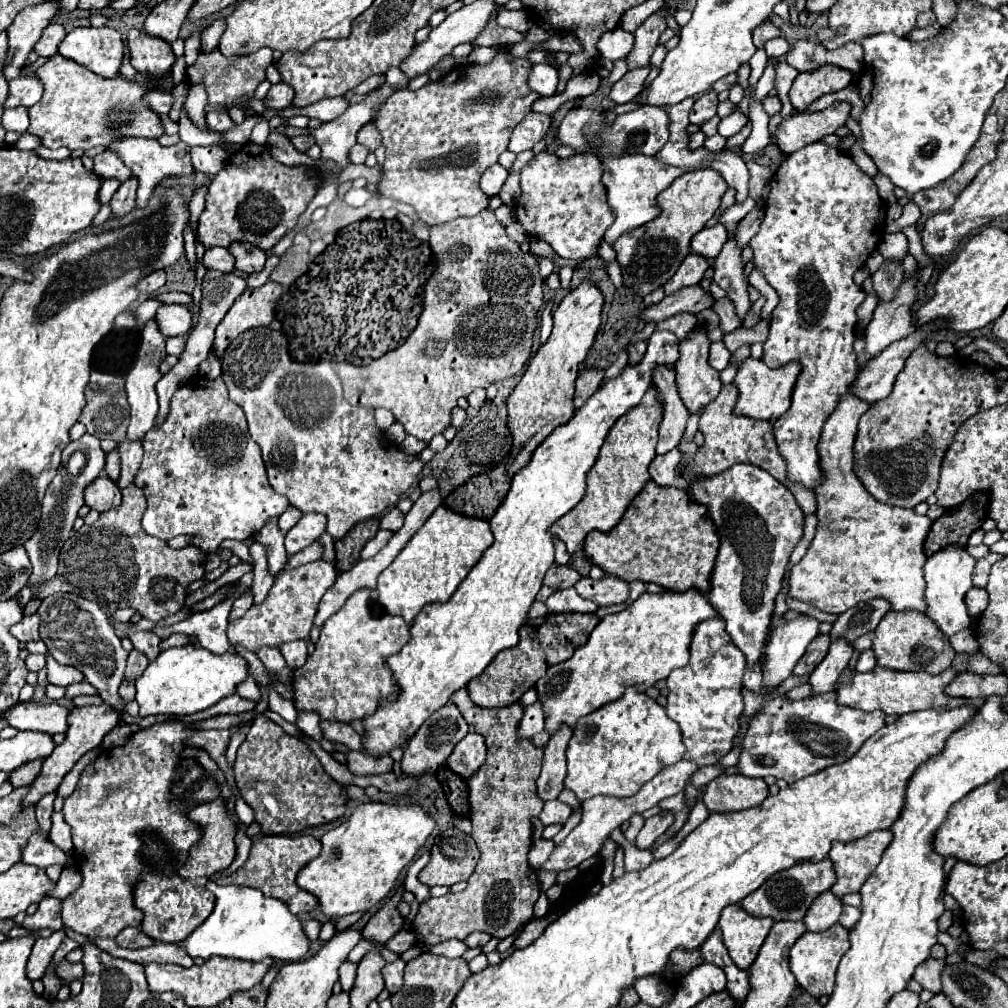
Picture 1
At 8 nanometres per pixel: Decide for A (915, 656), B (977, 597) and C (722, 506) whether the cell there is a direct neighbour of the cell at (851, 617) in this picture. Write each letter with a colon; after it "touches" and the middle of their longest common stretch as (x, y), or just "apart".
A: touches (880, 619)
B: apart
C: apart

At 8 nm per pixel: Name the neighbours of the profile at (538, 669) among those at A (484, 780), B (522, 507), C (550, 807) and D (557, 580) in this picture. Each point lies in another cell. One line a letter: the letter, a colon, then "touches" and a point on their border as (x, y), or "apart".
A: touches (487, 707)
B: touches (496, 655)
C: apart
D: apart

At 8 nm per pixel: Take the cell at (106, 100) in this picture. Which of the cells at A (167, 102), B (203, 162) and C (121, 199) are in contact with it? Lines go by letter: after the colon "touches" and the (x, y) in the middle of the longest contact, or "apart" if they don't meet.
A: touches (150, 108)
B: apart
C: apart

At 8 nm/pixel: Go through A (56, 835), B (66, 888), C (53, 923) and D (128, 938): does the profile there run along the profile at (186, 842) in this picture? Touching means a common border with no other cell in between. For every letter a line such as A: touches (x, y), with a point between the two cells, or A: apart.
A: touches (70, 830)
B: touches (79, 884)
C: touches (60, 914)
D: touches (126, 927)

